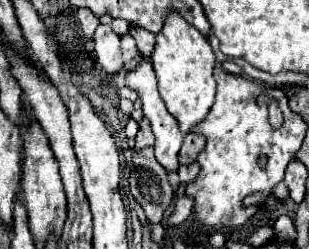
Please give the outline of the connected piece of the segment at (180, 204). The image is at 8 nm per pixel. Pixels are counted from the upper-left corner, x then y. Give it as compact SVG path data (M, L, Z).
M182 196L182 198L174 204L172 214L170 214L168 220L166 220L166 226L168 226L168 228L180 226L180 224L190 216L190 212L192 212L192 200L190 200L188 196Z

